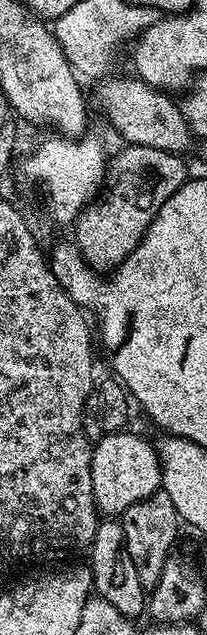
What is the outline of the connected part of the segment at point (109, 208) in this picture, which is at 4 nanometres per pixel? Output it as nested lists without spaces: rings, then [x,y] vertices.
[[[127,145],[122,149],[124,151],[117,152],[115,160],[112,163],[110,160],[109,166],[106,168],[105,190],[98,198],[84,207],[73,224],[73,230],[75,230],[73,242],[79,248],[79,253],[88,267],[96,273],[110,273],[126,261],[129,253],[133,253],[133,249],[137,249],[137,245],[145,237],[145,233],[151,222],[157,217],[161,205],[165,205],[165,201],[169,201],[169,197],[173,197],[173,193],[177,193],[177,189],[181,189],[181,185],[185,185],[189,178],[187,167],[179,160],[182,158],[178,154],[134,145]]]

